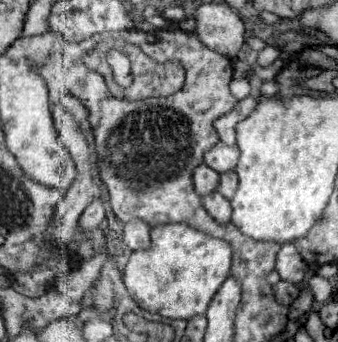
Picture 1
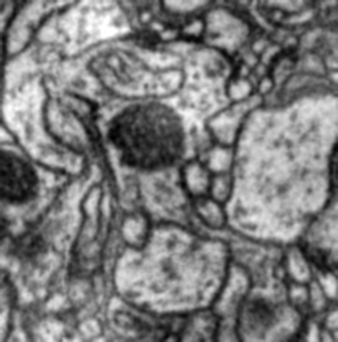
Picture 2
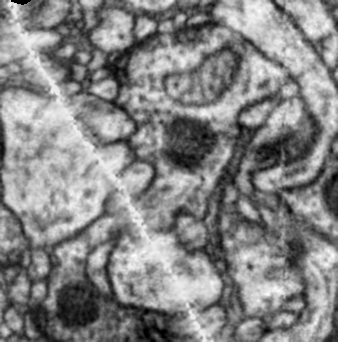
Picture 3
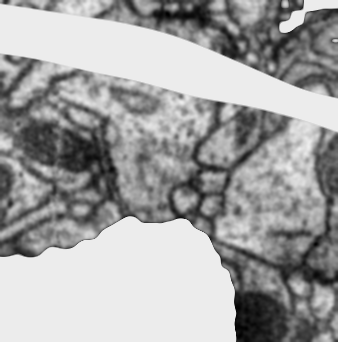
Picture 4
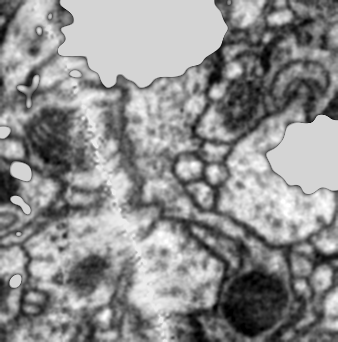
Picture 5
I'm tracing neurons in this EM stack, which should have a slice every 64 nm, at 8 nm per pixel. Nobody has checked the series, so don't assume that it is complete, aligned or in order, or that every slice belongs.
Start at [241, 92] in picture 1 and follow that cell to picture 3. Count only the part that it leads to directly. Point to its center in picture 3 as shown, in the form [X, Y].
[105, 89]

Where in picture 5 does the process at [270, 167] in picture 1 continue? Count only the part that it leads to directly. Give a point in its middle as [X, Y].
[281, 191]

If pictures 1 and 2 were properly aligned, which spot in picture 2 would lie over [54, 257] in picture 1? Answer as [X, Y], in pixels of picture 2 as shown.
[58, 248]

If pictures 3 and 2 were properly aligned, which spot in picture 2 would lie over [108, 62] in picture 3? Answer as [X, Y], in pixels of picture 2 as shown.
[235, 57]

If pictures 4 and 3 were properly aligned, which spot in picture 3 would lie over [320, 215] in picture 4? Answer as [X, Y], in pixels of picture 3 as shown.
[8, 192]

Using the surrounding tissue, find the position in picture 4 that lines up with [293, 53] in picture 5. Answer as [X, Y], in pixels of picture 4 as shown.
[304, 54]

